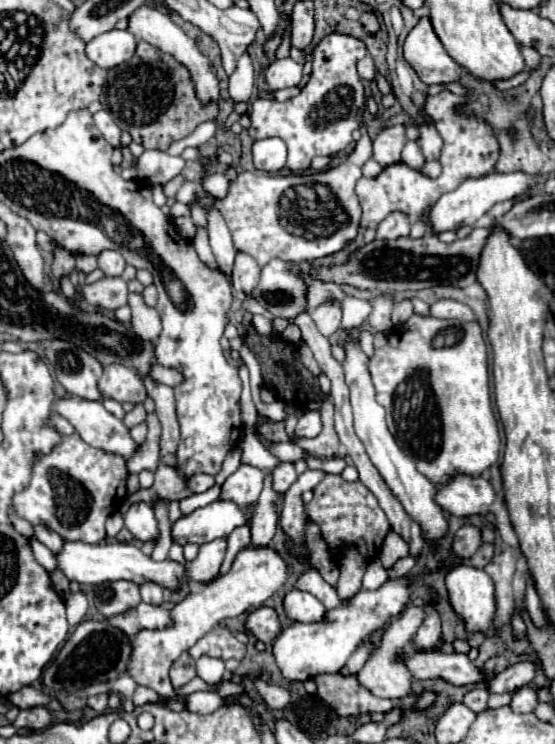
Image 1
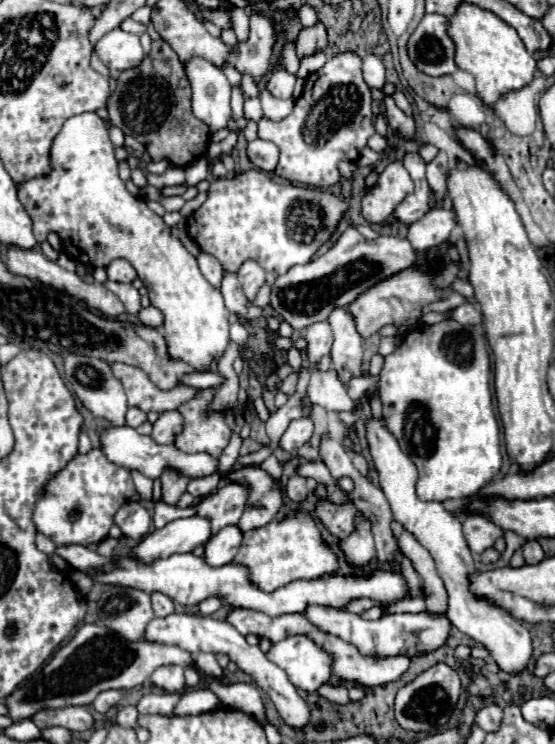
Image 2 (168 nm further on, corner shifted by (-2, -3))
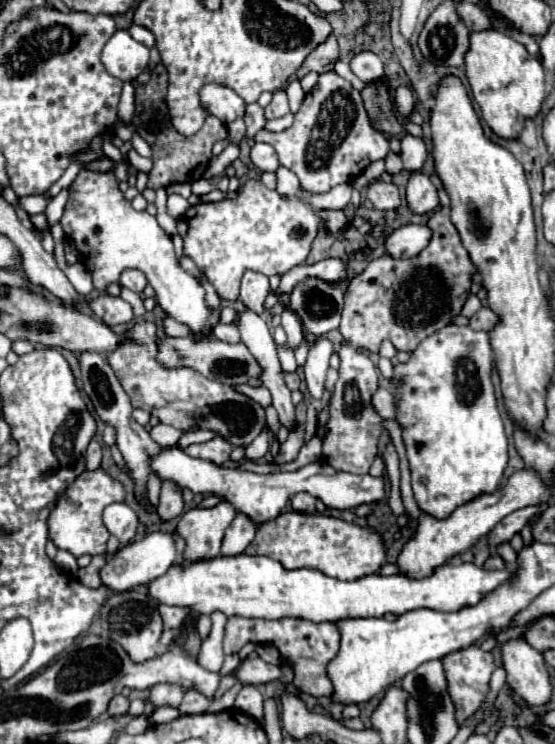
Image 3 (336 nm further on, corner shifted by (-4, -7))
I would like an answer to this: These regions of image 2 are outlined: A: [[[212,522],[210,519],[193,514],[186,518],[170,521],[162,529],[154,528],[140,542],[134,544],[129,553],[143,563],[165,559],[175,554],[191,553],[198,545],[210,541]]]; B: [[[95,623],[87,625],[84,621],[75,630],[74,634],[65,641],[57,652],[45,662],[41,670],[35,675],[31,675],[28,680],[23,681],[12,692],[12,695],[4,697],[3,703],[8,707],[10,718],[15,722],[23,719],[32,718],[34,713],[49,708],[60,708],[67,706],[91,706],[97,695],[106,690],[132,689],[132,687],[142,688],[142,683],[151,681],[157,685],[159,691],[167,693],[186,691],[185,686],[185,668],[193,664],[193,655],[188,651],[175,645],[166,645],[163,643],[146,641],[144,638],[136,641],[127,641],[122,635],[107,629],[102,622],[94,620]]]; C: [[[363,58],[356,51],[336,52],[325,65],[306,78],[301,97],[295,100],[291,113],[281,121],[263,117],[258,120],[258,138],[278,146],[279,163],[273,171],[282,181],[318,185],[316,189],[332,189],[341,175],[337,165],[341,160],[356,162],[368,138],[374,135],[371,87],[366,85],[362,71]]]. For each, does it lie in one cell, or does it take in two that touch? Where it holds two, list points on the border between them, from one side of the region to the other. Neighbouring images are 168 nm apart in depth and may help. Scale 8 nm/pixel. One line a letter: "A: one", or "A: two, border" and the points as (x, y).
A: one
B: two, border (184, 668), (178, 663), (159, 666), (149, 676), (150, 680)
C: one

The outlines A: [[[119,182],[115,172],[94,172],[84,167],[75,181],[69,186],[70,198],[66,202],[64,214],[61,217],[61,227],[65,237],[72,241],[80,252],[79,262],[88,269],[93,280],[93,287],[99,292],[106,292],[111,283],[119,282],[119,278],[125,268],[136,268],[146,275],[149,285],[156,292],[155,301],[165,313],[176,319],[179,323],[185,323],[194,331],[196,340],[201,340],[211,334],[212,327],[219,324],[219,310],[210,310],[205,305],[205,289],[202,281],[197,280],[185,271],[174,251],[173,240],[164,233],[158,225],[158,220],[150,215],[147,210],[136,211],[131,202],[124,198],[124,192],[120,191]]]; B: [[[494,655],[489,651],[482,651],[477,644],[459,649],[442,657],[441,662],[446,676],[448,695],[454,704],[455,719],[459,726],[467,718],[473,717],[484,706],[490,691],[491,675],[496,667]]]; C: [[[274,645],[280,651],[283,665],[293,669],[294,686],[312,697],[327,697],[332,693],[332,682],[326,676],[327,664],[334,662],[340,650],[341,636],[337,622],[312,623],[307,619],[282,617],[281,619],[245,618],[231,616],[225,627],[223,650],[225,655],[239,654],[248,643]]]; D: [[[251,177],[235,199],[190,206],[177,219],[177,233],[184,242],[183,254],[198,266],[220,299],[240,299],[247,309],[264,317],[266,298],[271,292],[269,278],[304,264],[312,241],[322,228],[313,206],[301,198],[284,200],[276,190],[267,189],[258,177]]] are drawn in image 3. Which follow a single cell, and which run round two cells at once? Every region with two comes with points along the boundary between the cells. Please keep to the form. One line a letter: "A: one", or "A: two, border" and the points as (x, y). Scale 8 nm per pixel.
A: one
B: one
C: one
D: two, border (269, 277), (261, 272), (247, 270), (240, 280), (239, 298)

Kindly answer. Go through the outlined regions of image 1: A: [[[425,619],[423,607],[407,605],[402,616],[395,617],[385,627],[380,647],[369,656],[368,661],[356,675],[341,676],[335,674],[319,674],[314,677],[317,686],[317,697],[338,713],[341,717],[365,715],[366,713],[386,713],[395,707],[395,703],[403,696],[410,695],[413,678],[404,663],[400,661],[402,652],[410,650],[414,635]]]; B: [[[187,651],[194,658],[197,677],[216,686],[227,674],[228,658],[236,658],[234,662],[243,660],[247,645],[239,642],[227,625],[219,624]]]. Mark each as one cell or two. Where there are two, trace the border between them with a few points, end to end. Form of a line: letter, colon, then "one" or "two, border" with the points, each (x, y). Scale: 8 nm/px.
A: two, border (355, 675), (357, 681), (374, 695), (392, 699), (395, 702)
B: two, border (195, 661), (202, 655), (210, 655), (227, 662)

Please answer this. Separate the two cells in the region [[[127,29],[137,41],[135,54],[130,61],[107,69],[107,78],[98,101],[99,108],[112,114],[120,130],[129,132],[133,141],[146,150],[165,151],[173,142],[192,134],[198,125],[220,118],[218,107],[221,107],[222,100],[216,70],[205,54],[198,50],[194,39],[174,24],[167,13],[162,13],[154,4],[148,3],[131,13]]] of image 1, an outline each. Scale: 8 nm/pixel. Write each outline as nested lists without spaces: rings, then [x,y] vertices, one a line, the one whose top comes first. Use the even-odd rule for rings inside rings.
[[[152,3],[143,5],[135,12],[131,13],[129,17],[129,25],[127,27],[130,33],[136,38],[136,41],[148,42],[155,48],[170,54],[176,61],[184,65],[188,71],[190,71],[190,78],[194,83],[194,91],[196,97],[202,102],[202,105],[215,105],[222,102],[220,95],[220,86],[218,86],[218,78],[216,70],[212,68],[210,60],[198,50],[198,46],[194,39],[186,35],[186,32],[182,28],[178,27],[168,17],[167,13],[162,13]]]
[[[137,41],[130,61],[107,69],[98,104],[112,114],[120,130],[129,132],[133,141],[146,150],[165,151],[173,142],[192,134],[198,125],[221,116],[218,113],[220,104],[202,105],[198,100],[190,71],[184,65],[143,41]]]

